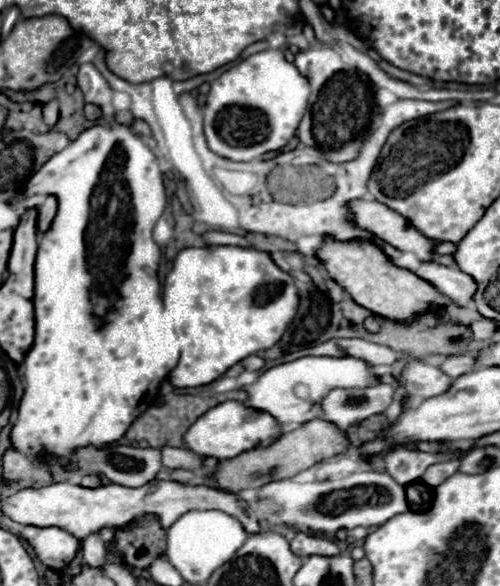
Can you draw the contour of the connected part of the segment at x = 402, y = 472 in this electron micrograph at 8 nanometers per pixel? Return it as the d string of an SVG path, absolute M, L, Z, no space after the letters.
M395 446L383 454L383 470L399 484L407 486L421 479L424 472L439 460L451 460L453 454L419 452L409 446Z

